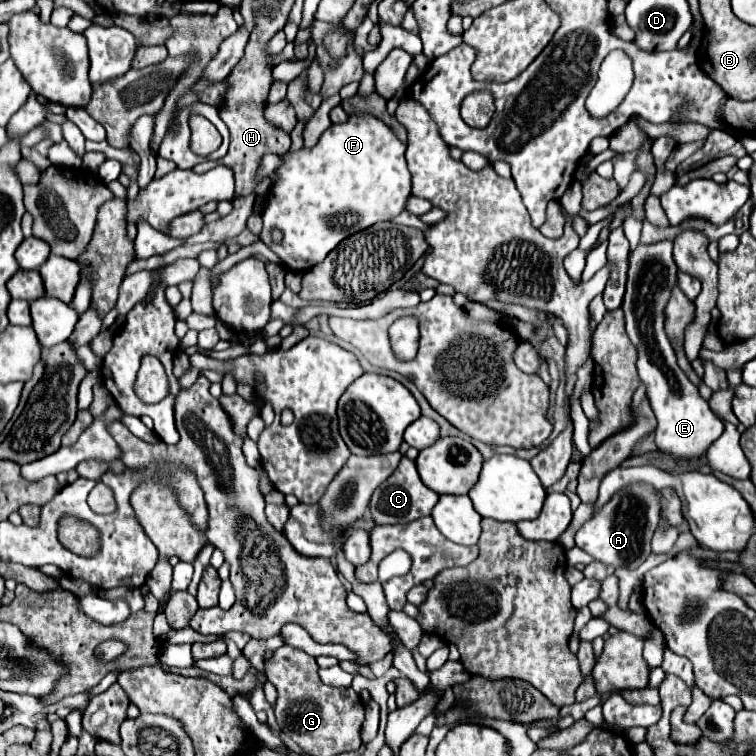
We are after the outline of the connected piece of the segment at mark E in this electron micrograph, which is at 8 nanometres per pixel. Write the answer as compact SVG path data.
M657 242L651 246L639 244L637 250L631 252L627 292L621 308L625 312L627 334L639 350L639 378L647 388L647 400L657 418L655 444L675 458L695 458L703 456L707 448L723 434L725 424L701 398L697 386L691 384L683 370L677 366L675 352L663 328L663 310L667 306L671 288L677 282L677 266L671 252L673 242Z

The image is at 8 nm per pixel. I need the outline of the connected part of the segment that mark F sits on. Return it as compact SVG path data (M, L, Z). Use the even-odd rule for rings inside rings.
M355 114L355 116L351 116L345 124L333 124L333 126L329 126L329 128L321 134L319 142L317 142L313 148L301 148L299 152L285 154L283 160L285 160L283 166L277 168L277 172L279 172L279 182L273 184L273 188L271 188L271 192L269 192L269 198L267 198L267 204L265 204L265 212L263 212L263 232L261 232L259 238L283 260L285 268L287 268L287 270L293 270L293 272L305 272L305 270L309 270L311 266L319 264L321 260L325 260L325 256L327 256L341 240L345 240L345 238L351 236L353 232L365 230L365 228L373 226L375 222L383 222L383 220L395 218L397 214L401 214L401 212L405 210L405 202L407 202L407 198L411 196L411 174L409 174L407 162L405 162L405 144L401 144L401 142L397 140L397 136L395 136L381 120L377 120L377 118L369 116L369 114ZM273 230L281 230L281 232L283 232L283 240L281 240L281 242L275 242L275 240L271 238L271 232L273 232Z

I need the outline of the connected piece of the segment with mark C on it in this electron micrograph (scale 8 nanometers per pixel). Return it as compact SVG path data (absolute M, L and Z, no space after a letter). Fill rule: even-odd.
M403 456L397 470L375 490L369 510L371 510L371 516L377 524L407 524L407 522L413 522L417 518L429 516L433 506L437 504L437 500L439 500L439 494L429 490L421 482L417 468L415 468L415 462Z

